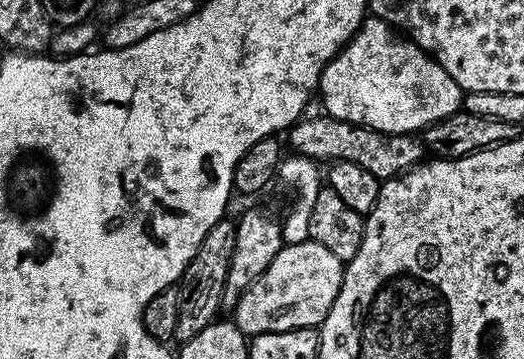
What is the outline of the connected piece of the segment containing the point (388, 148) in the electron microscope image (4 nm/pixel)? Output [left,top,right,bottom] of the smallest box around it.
[288,114,428,180]

